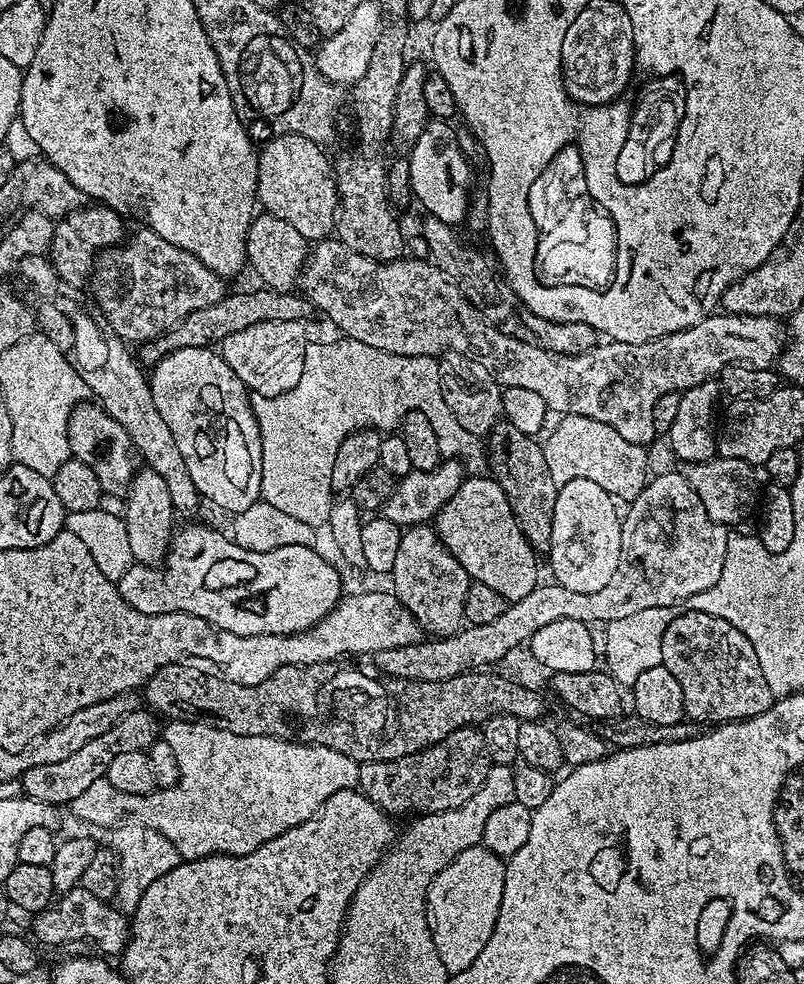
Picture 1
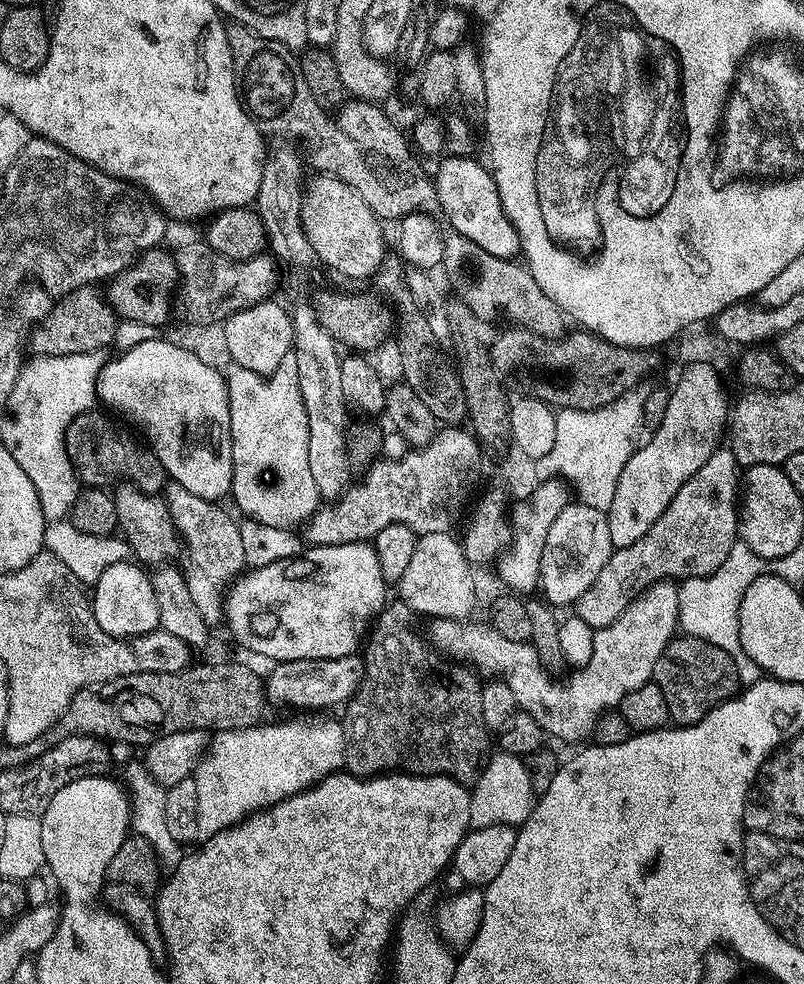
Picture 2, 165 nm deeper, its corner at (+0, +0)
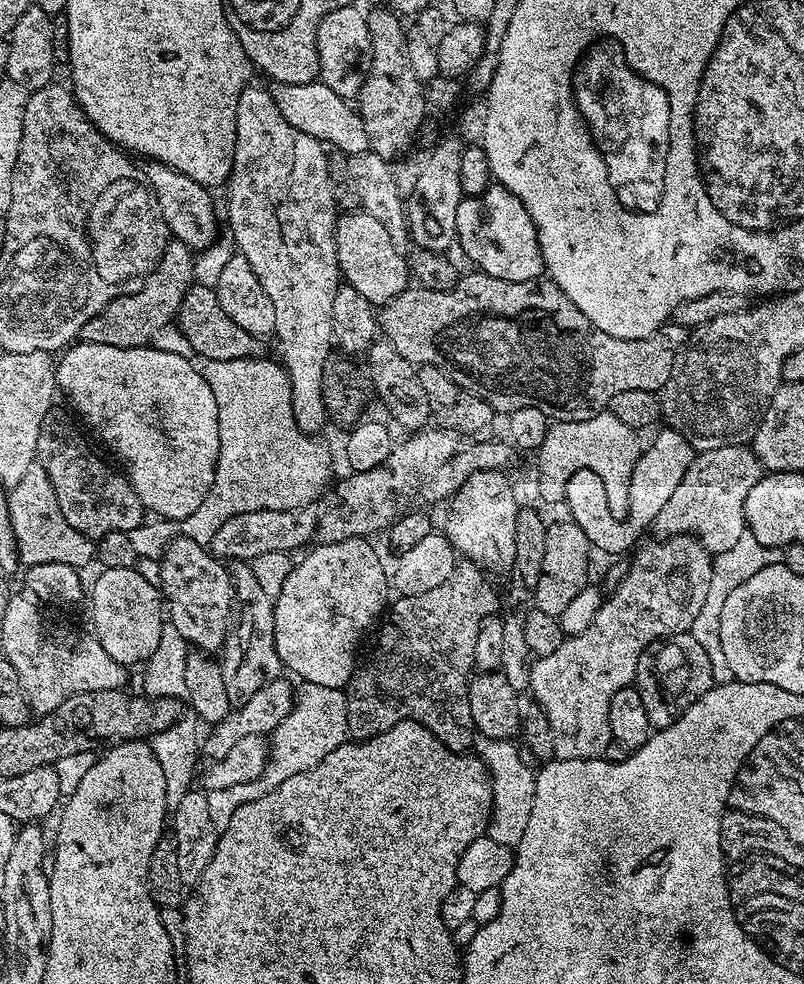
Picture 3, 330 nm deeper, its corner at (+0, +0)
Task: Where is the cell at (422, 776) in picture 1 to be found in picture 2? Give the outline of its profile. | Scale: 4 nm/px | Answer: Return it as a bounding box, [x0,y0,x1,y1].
[343,602,490,786]

